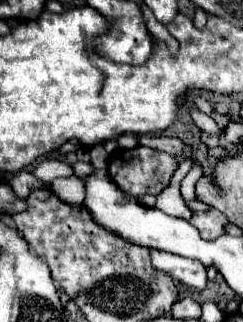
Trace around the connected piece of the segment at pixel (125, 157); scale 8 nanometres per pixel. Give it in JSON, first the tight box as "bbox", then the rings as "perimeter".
{"bbox":[108,146,178,198],"perimeter":[[[136,146],[132,150],[118,148],[108,158],[108,174],[124,192],[132,194],[134,198],[140,198],[144,194],[158,196],[170,184],[170,178],[176,172],[176,168],[178,168],[178,158],[164,154],[164,152],[148,150],[144,146]]]}

